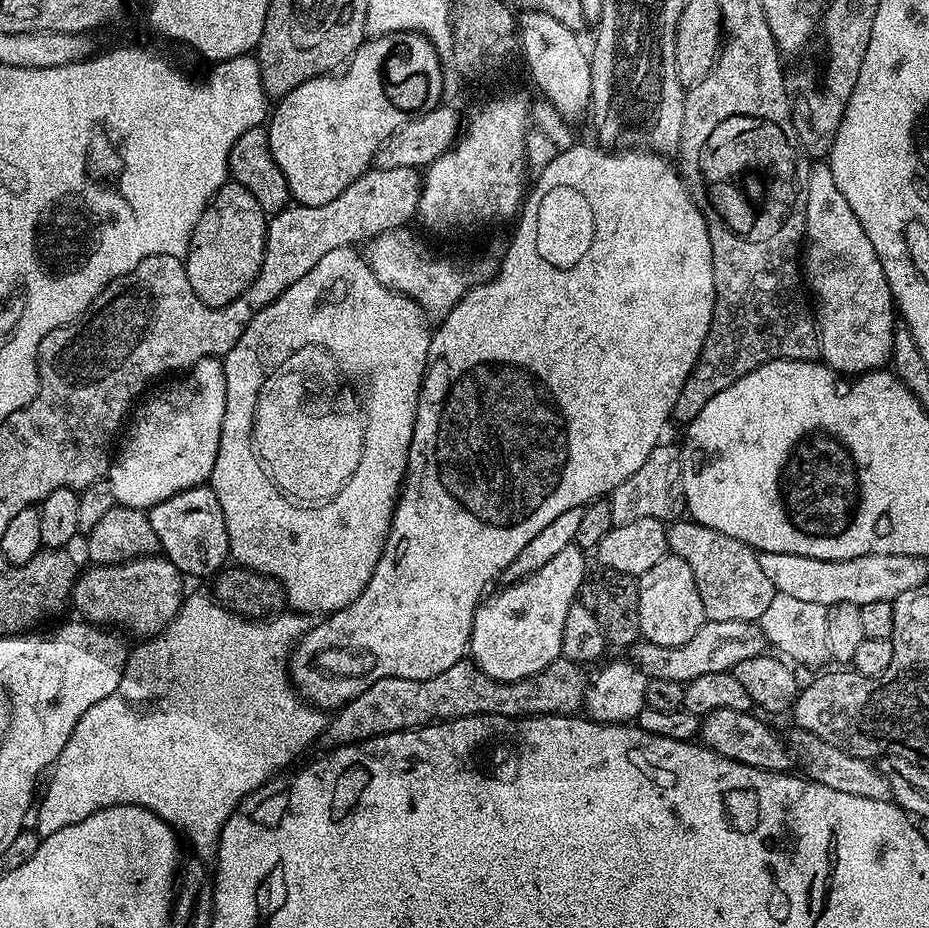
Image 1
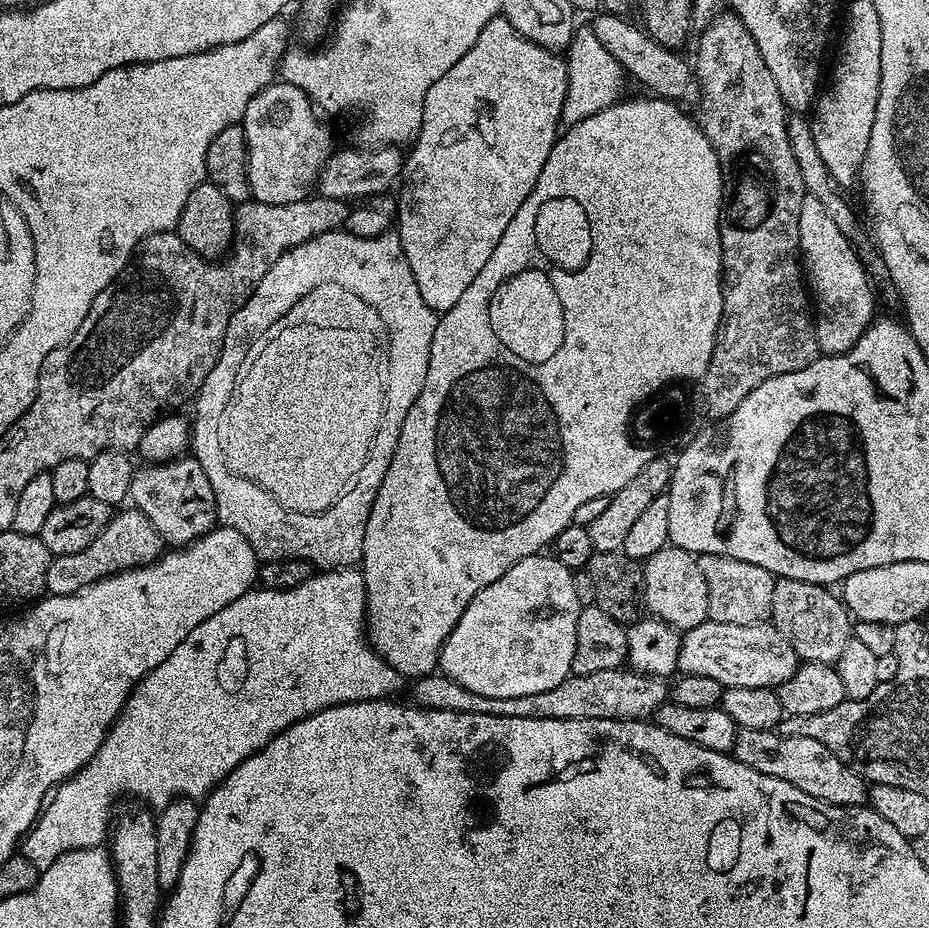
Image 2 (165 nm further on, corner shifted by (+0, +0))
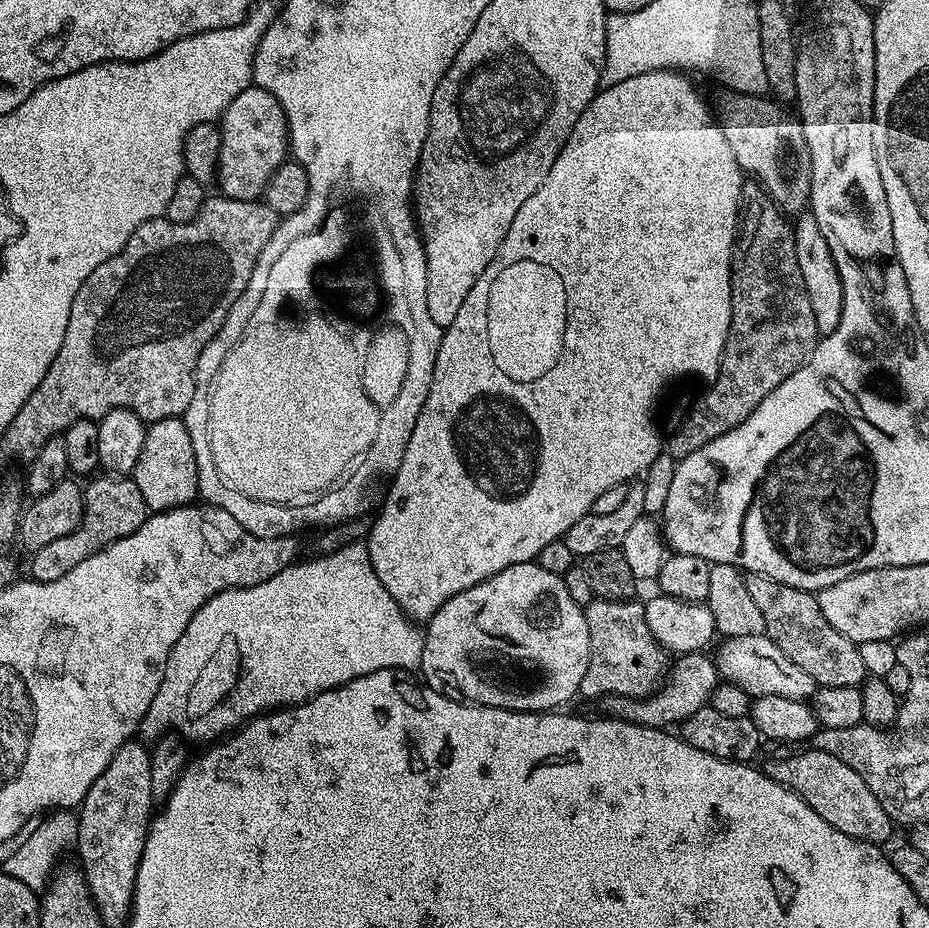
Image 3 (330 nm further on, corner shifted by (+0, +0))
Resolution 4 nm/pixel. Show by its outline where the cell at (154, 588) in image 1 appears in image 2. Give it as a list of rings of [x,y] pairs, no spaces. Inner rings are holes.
[[[134,506],[125,507],[113,515],[112,521],[86,546],[86,550],[78,550],[78,554],[53,556],[46,570],[46,592],[49,596],[69,596],[82,591],[107,576],[116,572],[127,572],[130,568],[143,568],[160,559],[165,551],[164,539],[150,526],[150,518],[142,514]],[[128,508],[128,509],[127,509]],[[124,511],[125,512],[120,512]]]

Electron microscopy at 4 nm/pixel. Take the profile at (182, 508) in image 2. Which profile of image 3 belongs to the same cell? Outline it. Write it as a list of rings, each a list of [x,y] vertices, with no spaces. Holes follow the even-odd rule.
[[[179,416],[153,420],[147,425],[147,430],[142,454],[138,454],[136,468],[130,473],[131,479],[136,481],[149,513],[185,508],[197,499],[200,491],[198,462],[194,458],[194,442],[190,442],[190,430]]]

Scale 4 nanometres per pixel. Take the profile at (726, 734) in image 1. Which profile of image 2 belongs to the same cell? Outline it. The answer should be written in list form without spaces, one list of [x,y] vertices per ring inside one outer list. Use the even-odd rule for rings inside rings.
[[[739,729],[731,755],[736,757],[742,766],[750,766],[750,770],[758,770],[758,774],[770,774],[770,778],[782,778],[798,790],[818,798],[822,802],[830,802],[838,806],[863,805],[868,800],[869,785],[838,754],[830,754],[822,742],[814,742],[814,738],[805,736],[781,736],[779,731]]]

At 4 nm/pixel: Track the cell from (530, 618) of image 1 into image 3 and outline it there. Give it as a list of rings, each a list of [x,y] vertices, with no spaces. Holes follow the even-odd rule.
[[[535,562],[515,564],[482,582],[478,582],[478,586],[470,586],[470,590],[462,590],[458,594],[454,594],[454,598],[447,600],[435,612],[432,619],[427,621],[423,634],[424,649],[419,671],[424,672],[423,679],[429,689],[439,689],[441,680],[442,683],[457,688],[461,692],[459,695],[465,701],[482,704],[486,708],[510,708],[513,712],[550,712],[563,709],[565,707],[563,704],[567,700],[577,699],[582,686],[582,678],[586,675],[586,666],[590,662],[590,626],[586,626],[584,608],[570,598],[570,593],[564,585],[563,576],[550,574],[550,570],[542,570],[542,566]]]

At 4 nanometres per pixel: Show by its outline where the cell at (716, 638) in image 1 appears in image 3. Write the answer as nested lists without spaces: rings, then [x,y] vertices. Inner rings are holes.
[[[768,635],[747,636],[746,638],[727,637],[717,652],[714,652],[716,670],[727,683],[742,686],[746,694],[753,698],[766,694],[779,694],[781,698],[794,698],[807,701],[818,685],[798,662],[790,662],[782,650],[771,640]]]

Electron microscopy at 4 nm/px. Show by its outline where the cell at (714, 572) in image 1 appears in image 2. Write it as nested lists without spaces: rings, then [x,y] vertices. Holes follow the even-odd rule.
[[[706,554],[699,557],[702,574],[706,577],[706,590],[710,594],[708,619],[714,622],[730,622],[734,626],[750,626],[771,621],[774,606],[774,586],[777,577],[754,562],[738,562],[738,558],[726,558],[722,554]]]

